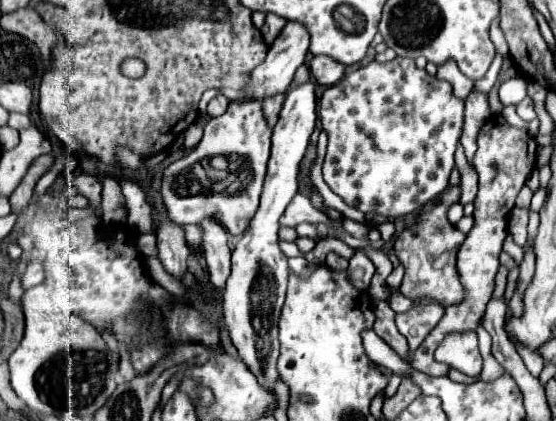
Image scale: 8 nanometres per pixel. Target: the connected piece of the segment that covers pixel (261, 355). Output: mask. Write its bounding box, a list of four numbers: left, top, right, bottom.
[223,82,317,390]

